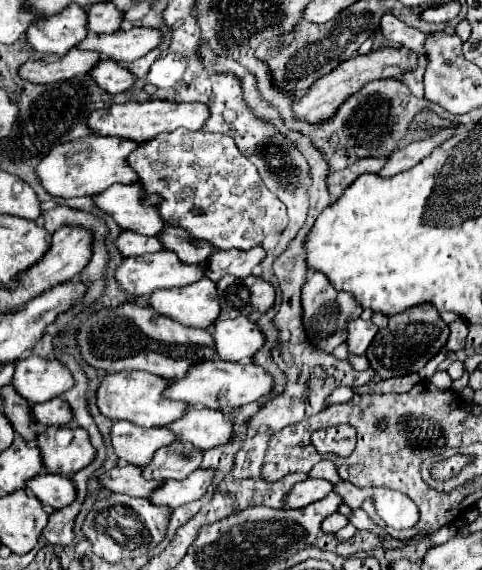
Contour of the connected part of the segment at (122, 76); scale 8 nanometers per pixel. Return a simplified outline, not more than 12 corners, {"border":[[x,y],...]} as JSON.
{"border":[[100,60],[90,78],[110,94],[134,86],[130,70],[114,60]]}

